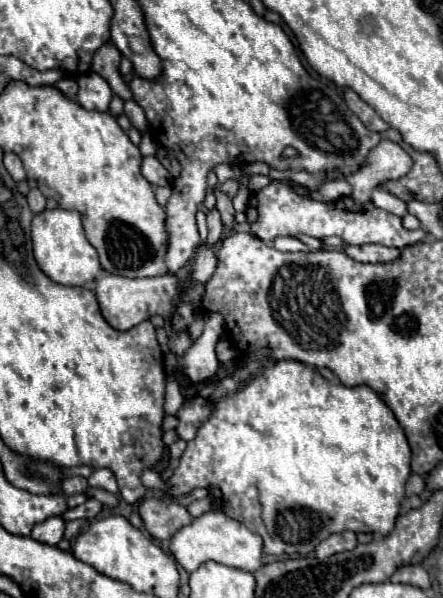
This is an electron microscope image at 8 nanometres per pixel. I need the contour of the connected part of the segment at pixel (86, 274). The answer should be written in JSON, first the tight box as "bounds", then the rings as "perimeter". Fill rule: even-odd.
{"bounds":[31,210,101,286],"perimeter":[[[45,210],[37,216],[33,216],[31,224],[31,242],[33,242],[33,256],[37,266],[57,284],[65,286],[83,286],[97,278],[101,272],[97,250],[89,244],[85,238],[83,226],[81,226],[81,214],[75,210]]]}

